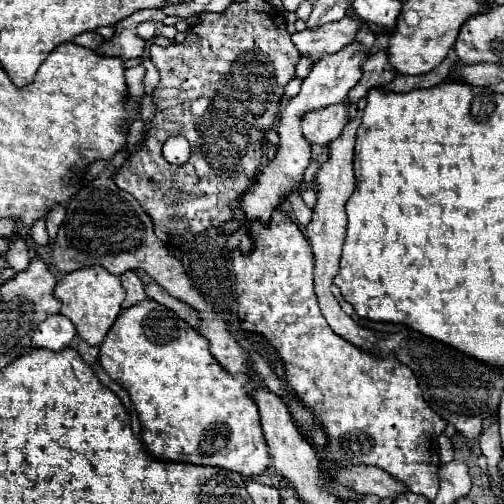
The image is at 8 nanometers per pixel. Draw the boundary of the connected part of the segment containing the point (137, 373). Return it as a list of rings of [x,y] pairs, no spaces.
[[[142,300],[134,308],[122,310],[100,344],[100,364],[114,382],[128,390],[140,414],[143,444],[154,458],[220,466],[242,476],[258,476],[268,468],[270,456],[258,424],[258,406],[250,400],[250,392],[258,386],[254,386],[252,378],[246,374],[230,376],[230,372],[210,356],[208,340],[172,310],[166,310],[166,306],[154,300]]]

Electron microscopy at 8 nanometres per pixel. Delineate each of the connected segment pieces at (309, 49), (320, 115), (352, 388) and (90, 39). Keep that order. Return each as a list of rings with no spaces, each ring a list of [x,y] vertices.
[[[344,16],[340,22],[330,22],[318,28],[306,28],[292,34],[292,42],[300,56],[310,56],[310,60],[320,60],[328,54],[338,52],[356,38],[358,20]]]
[[[334,104],[334,106],[326,106],[322,110],[302,114],[300,126],[302,126],[304,138],[310,144],[326,146],[342,132],[346,122],[348,122],[346,104]]]
[[[276,208],[268,224],[262,224],[258,220],[248,222],[248,232],[254,248],[248,254],[240,250],[232,252],[240,326],[244,330],[266,336],[278,350],[286,366],[288,386],[296,392],[302,404],[310,406],[316,412],[318,422],[322,420],[322,426],[330,436],[326,454],[334,462],[344,466],[374,464],[378,468],[384,468],[396,480],[406,484],[410,492],[434,500],[438,492],[440,468],[438,436],[444,432],[446,422],[426,404],[414,372],[408,366],[402,366],[396,356],[378,358],[356,348],[348,340],[338,338],[326,324],[326,318],[322,316],[314,294],[314,254],[310,242],[290,220],[288,212]]]
[[[82,32],[74,38],[74,42],[82,44],[82,46],[88,46],[88,48],[96,48],[102,42],[102,38],[96,32]]]

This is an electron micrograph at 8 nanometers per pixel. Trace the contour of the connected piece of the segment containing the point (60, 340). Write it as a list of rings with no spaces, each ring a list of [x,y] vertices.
[[[54,314],[48,320],[44,320],[42,324],[38,324],[32,346],[58,352],[66,348],[74,336],[76,336],[76,330],[70,324],[70,320],[66,320],[66,316],[62,314]]]

